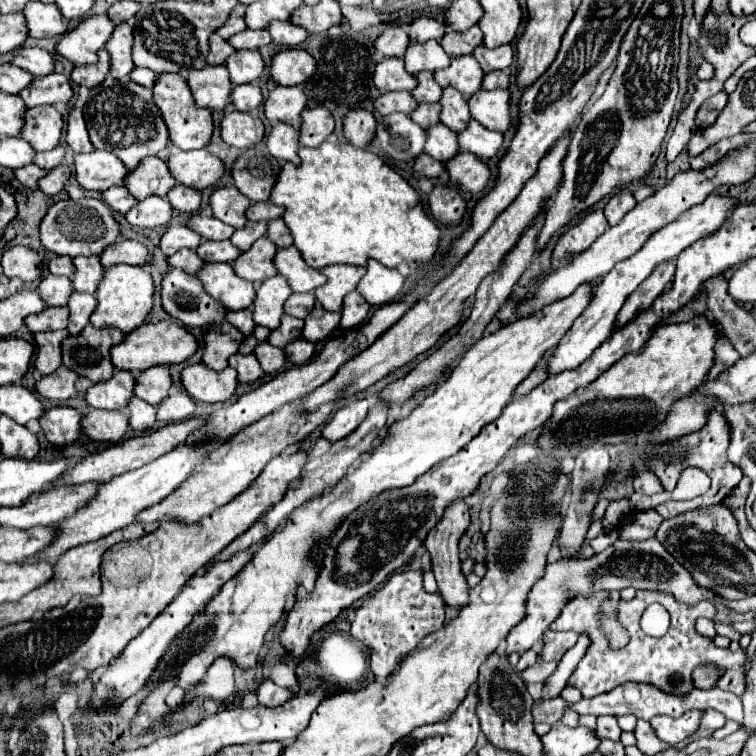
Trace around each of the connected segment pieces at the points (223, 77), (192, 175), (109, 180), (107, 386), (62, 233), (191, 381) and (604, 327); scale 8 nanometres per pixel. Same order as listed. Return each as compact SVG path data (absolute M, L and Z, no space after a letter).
M205 65L201 71L189 71L187 83L199 107L211 111L225 111L231 105L229 97L233 91L233 83L229 79L229 71L225 65L221 67Z
M177 149L171 153L167 165L173 177L177 179L177 183L197 191L217 185L225 175L223 161L213 153L209 153L207 149L199 149L199 151Z
M95 151L75 157L77 181L83 189L105 191L113 185L125 185L129 169L125 163L107 151Z
M115 371L111 381L99 381L87 391L87 403L93 409L107 409L107 411L121 411L127 407L129 399L135 397L135 375Z
M63 199L55 203L49 213L45 215L41 223L41 243L57 253L57 255L67 255L67 257L79 257L79 255L101 255L105 247L113 245L119 241L121 231L119 223L111 215L111 209L105 201L101 199Z
M195 363L181 371L181 381L185 391L205 403L225 403L237 389L237 373L227 367L223 371L213 371L207 365Z
M709 195L703 203L687 209L685 213L681 213L673 223L665 225L663 229L659 229L657 233L653 233L647 243L643 243L643 247L619 261L611 273L605 275L603 283L595 289L595 297L591 297L591 303L589 307L581 313L579 321L575 321L575 325L565 333L565 337L559 341L557 349L555 349L555 355L551 357L549 361L549 373L551 375L557 375L565 369L577 369L583 361L587 361L591 357L591 353L607 339L611 337L613 333L613 323L615 323L615 317L619 313L619 309L623 307L625 299L639 287L639 283L643 283L651 273L653 269L659 265L659 263L665 263L665 261L673 261L683 249L687 249L687 245L695 243L699 237L707 237L711 233L715 233L715 229L719 229L719 225L723 225L723 221L727 219L727 215L735 209L735 205L739 205L739 201L735 199L729 199L729 197L715 197L715 195Z

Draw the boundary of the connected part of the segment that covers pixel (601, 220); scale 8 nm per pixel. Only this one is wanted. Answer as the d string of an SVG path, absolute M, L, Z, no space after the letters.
M589 211L579 225L571 227L557 243L557 247L553 249L553 259L561 261L565 257L575 257L579 253L583 253L585 249L589 249L607 229L607 219L603 215L603 211Z

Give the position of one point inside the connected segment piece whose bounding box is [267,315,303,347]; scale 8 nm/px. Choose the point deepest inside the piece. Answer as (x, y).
(291, 329)

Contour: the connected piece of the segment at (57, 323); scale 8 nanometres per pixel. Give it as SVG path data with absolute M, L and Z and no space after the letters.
M47 307L43 313L37 313L37 315L27 317L25 325L27 325L33 333L65 329L65 327L69 325L69 309L67 309L67 307L59 307L59 309Z

